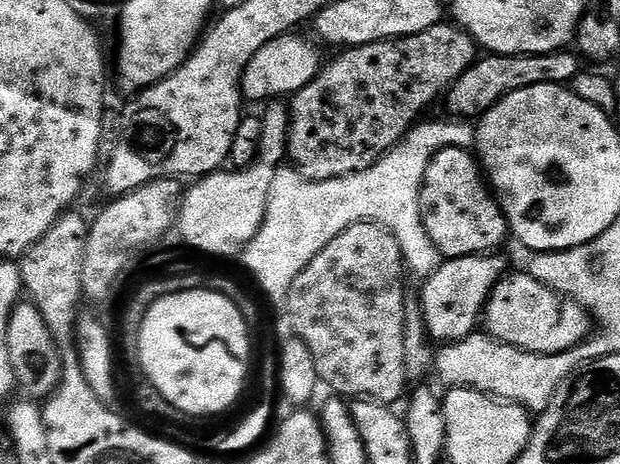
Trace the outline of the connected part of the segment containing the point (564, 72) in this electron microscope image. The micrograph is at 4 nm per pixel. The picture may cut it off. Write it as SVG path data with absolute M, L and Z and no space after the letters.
M569 49L553 50L550 54L491 54L479 57L470 69L455 80L445 99L446 106L458 120L474 120L488 113L505 94L536 84L566 86L580 73L580 58Z

